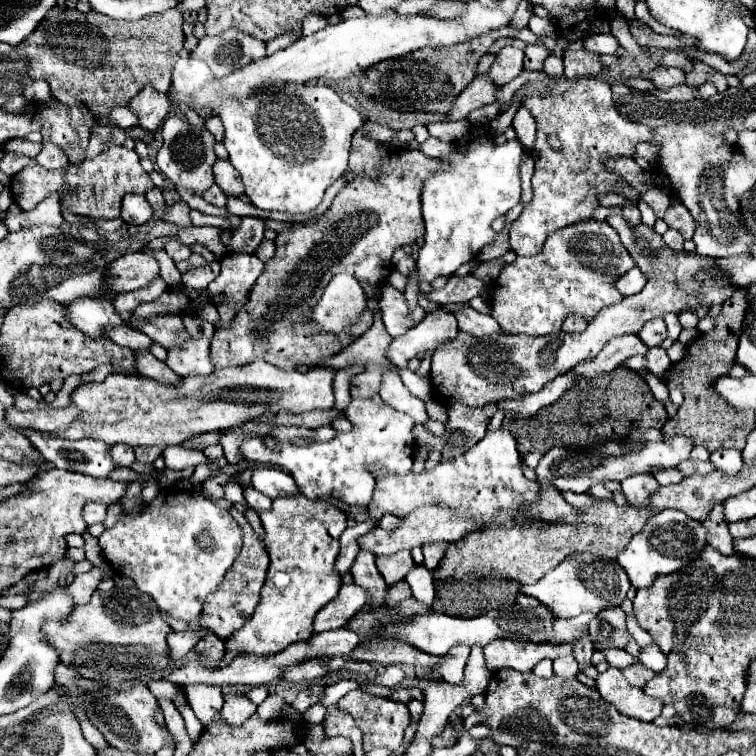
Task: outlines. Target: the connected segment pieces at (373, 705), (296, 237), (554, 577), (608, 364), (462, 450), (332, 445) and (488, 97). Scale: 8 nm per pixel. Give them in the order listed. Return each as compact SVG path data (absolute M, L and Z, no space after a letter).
M352 690L344 698L338 700L338 708L348 712L354 720L356 726L364 732L364 748L374 748L374 746L384 746L388 750L396 750L402 744L404 730L410 724L410 712L408 706L390 698L376 698L366 694L364 690Z
M398 150L390 158L384 160L384 172L378 180L366 180L356 178L356 182L346 184L340 194L334 198L332 206L326 214L318 218L316 224L296 224L292 230L278 234L276 238L276 254L272 260L266 262L264 272L256 280L248 304L240 310L240 314L234 316L230 328L218 328L212 344L212 364L214 368L232 368L232 366L244 366L248 362L266 360L280 368L296 368L298 364L316 366L324 358L336 356L346 346L350 346L358 336L362 336L372 326L372 312L364 312L360 316L360 322L354 326L348 326L340 334L300 334L296 330L296 322L300 322L302 314L308 314L316 300L324 294L326 284L330 278L338 272L346 272L356 276L358 280L368 280L372 284L380 284L388 278L392 272L392 254L396 248L404 244L414 244L424 236L424 220L422 220L422 206L420 206L420 190L430 174L442 168L442 162L438 158L426 158L420 150Z
M574 552L572 558L560 562L554 570L550 570L544 578L540 578L532 586L522 586L520 592L538 598L544 606L548 606L556 618L572 618L580 612L600 612L612 606L620 606L626 600L626 592L630 588L628 576L624 568L614 560L604 560L600 556L588 552Z
M636 334L614 338L604 346L604 350L596 356L596 360L582 362L580 366L572 368L572 372L580 374L580 376L586 376L586 378L602 376L602 374L618 368L626 358L640 354L640 348L646 350L646 346L640 342L640 338Z
M460 402L448 406L448 424L442 438L442 458L448 460L456 454L466 454L486 434L486 426L496 412L496 404L482 408L468 408Z
M352 398L348 410L344 410L348 420L354 424L352 432L336 434L328 442L314 442L308 446L294 446L286 442L278 442L276 450L266 448L262 438L248 438L240 452L250 462L268 462L282 466L298 484L300 494L310 500L318 498L336 498L350 506L366 508L372 500L374 492L374 472L370 472L368 464L380 464L392 474L408 474L414 462L414 420L390 408L388 404L376 404L370 398Z
M478 74L474 78L474 82L464 90L464 94L460 94L456 98L452 110L448 112L448 120L464 120L464 118L468 118L468 114L472 110L492 104L496 100L498 90L500 90L500 86L496 82L492 82L492 78L488 78L488 74Z

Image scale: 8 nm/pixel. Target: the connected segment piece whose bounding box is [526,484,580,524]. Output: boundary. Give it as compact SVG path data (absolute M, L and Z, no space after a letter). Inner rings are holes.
M540 484L540 502L526 510L526 514L544 518L546 522L564 522L564 524L580 524L580 510L570 506L554 486Z

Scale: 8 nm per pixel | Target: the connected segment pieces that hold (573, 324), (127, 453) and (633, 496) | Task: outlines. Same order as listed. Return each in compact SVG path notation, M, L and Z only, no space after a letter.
M570 316L564 320L564 326L562 330L564 332L582 332L586 328L586 320L580 318L580 316Z
M116 444L110 450L112 450L112 460L116 462L116 468L130 468L134 464L134 450L132 450L132 446Z
M634 474L622 480L622 492L630 504L646 508L650 506L650 496L660 488L652 474Z

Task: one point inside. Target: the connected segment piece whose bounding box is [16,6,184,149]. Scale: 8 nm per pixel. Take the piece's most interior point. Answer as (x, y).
(92, 62)

